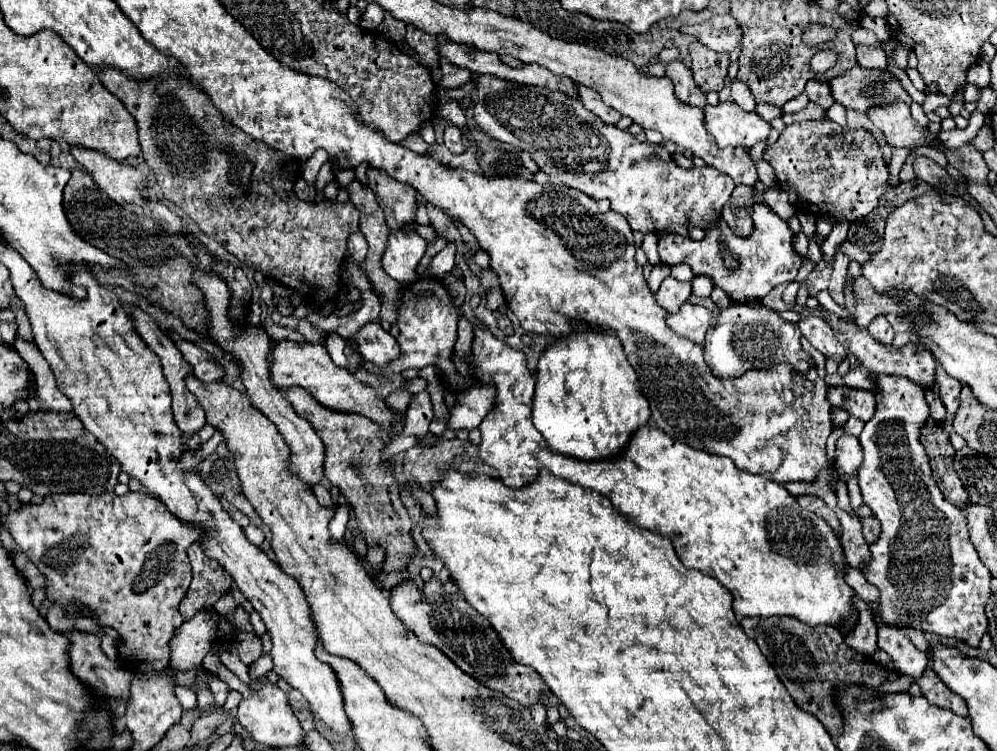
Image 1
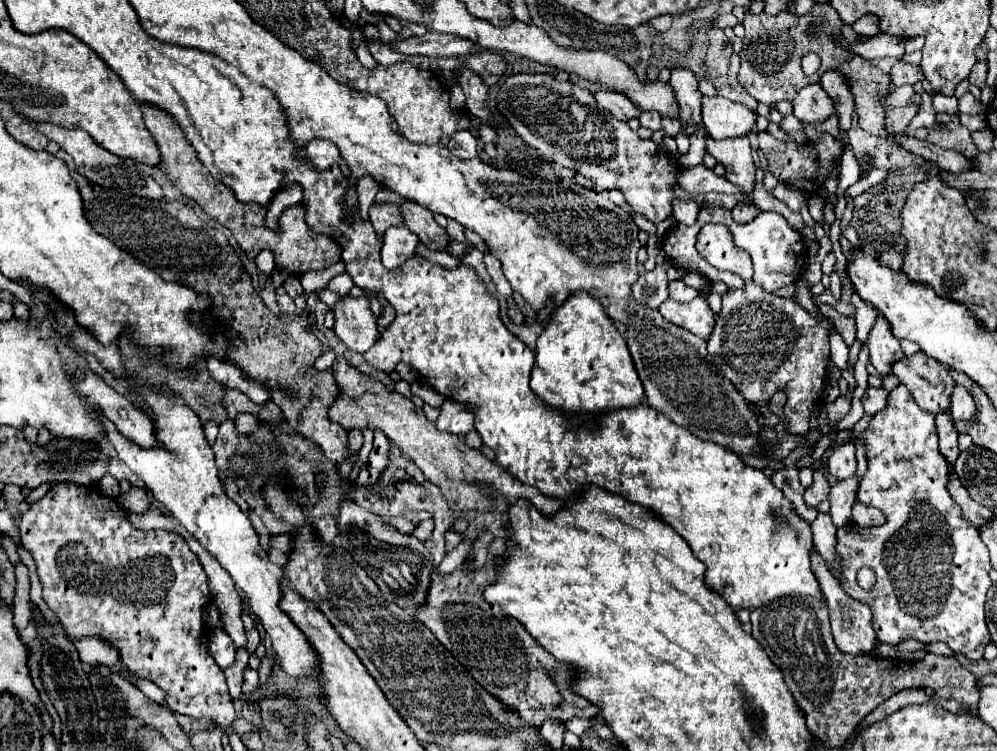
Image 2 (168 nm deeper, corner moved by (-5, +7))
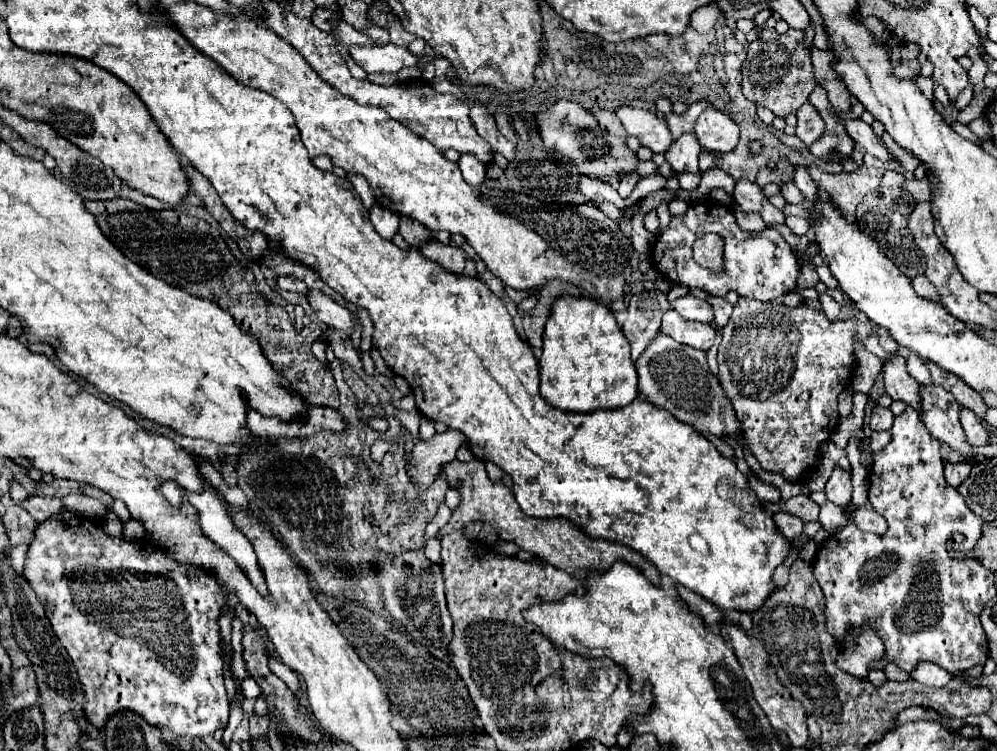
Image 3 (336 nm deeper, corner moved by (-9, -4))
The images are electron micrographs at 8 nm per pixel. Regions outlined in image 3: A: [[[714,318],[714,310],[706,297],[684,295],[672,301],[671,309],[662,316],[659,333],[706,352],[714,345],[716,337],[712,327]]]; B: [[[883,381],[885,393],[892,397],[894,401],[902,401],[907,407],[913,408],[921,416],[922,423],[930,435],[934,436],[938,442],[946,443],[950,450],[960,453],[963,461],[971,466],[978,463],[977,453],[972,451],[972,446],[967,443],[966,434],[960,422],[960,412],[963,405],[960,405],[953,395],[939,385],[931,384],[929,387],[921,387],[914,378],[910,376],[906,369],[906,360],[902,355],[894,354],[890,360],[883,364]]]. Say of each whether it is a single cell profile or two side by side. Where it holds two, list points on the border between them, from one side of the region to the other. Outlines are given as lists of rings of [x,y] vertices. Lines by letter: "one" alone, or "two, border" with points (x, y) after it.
A: two, border (671, 308), (684, 318), (711, 324)
B: two, border (920, 386), (919, 394), (922, 405), (920, 415)

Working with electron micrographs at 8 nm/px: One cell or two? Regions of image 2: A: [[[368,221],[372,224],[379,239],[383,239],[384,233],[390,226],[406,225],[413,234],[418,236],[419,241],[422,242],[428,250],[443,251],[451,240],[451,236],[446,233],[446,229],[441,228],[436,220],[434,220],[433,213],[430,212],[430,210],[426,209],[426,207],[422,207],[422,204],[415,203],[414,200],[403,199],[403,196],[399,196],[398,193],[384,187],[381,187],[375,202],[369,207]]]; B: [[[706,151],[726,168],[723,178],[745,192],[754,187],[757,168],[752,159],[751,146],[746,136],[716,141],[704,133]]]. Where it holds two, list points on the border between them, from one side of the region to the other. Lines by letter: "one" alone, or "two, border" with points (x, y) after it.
A: two, border (375, 201), (393, 203), (401, 213), (403, 224)
B: one

